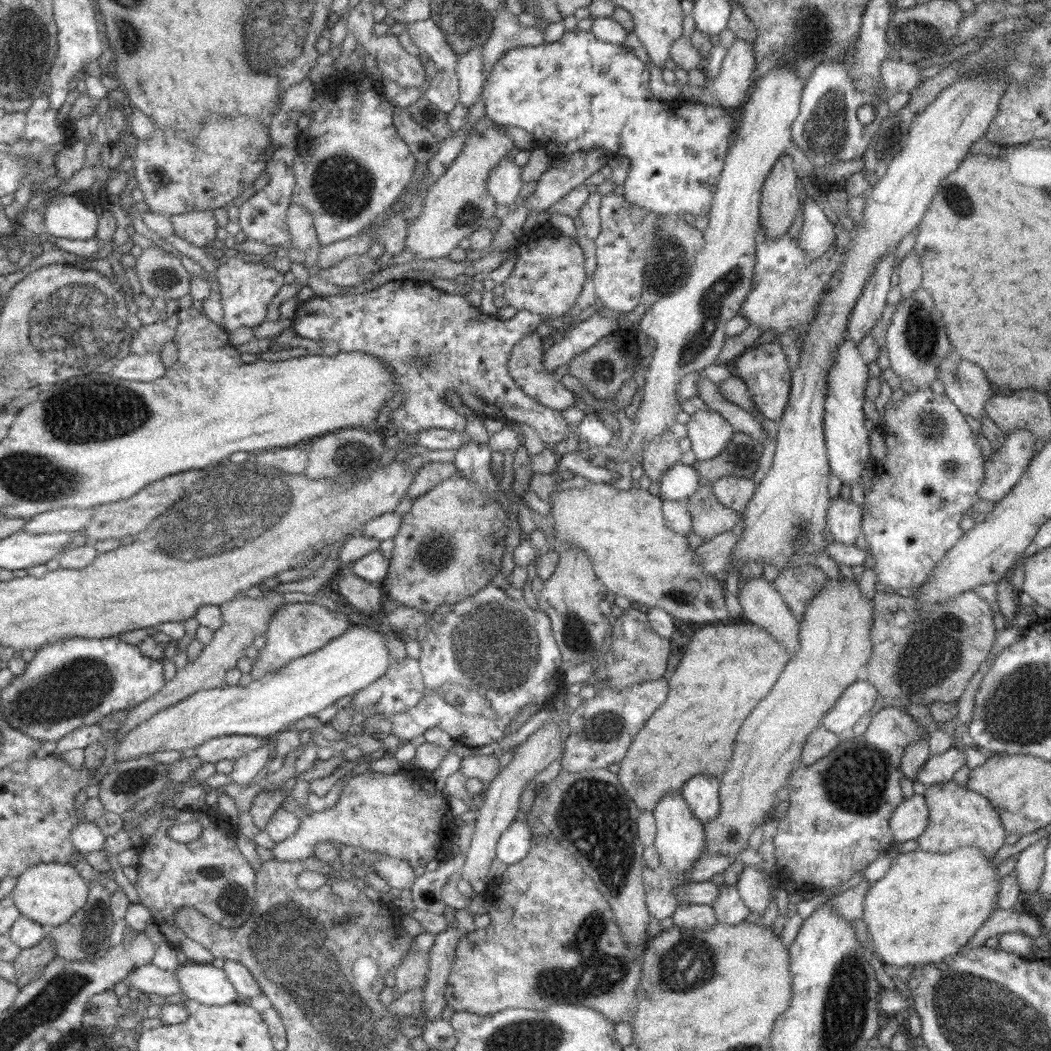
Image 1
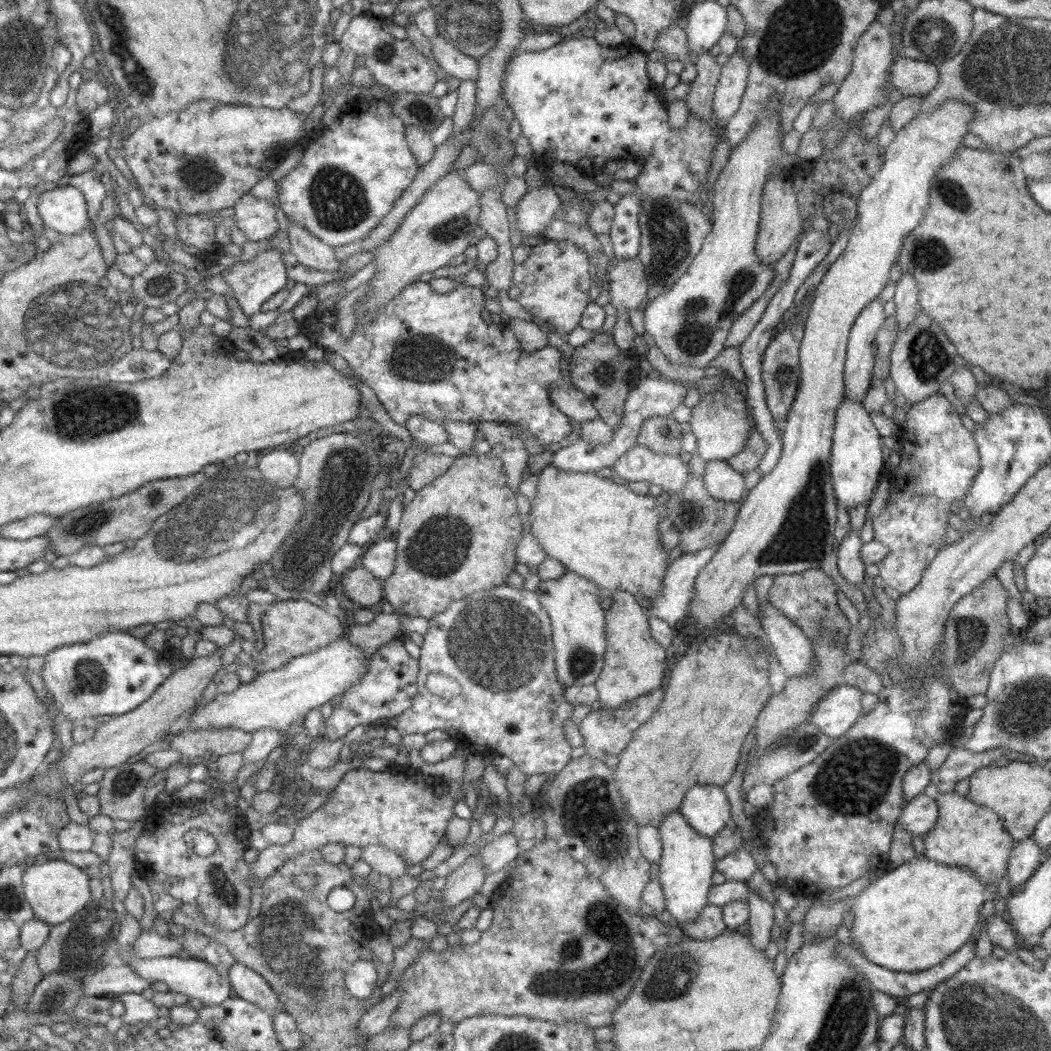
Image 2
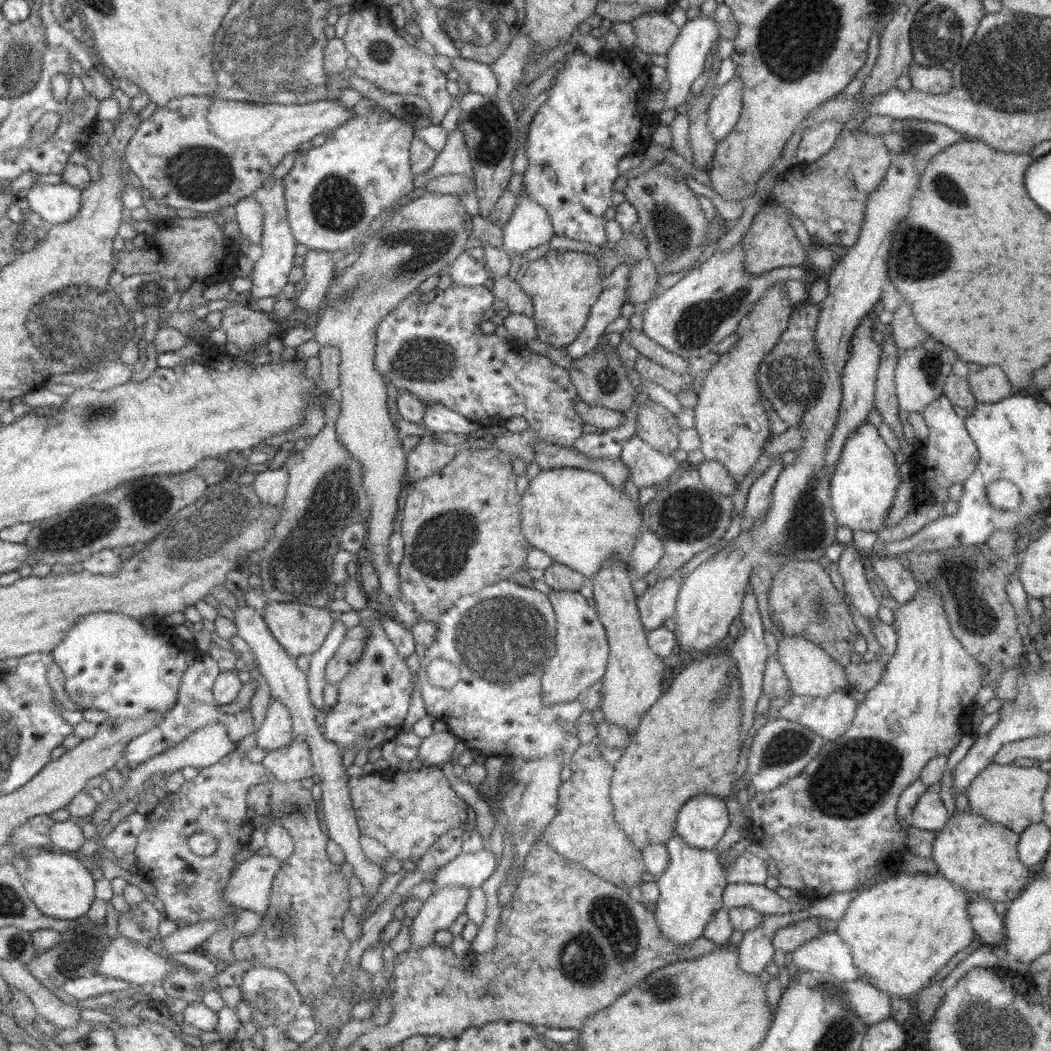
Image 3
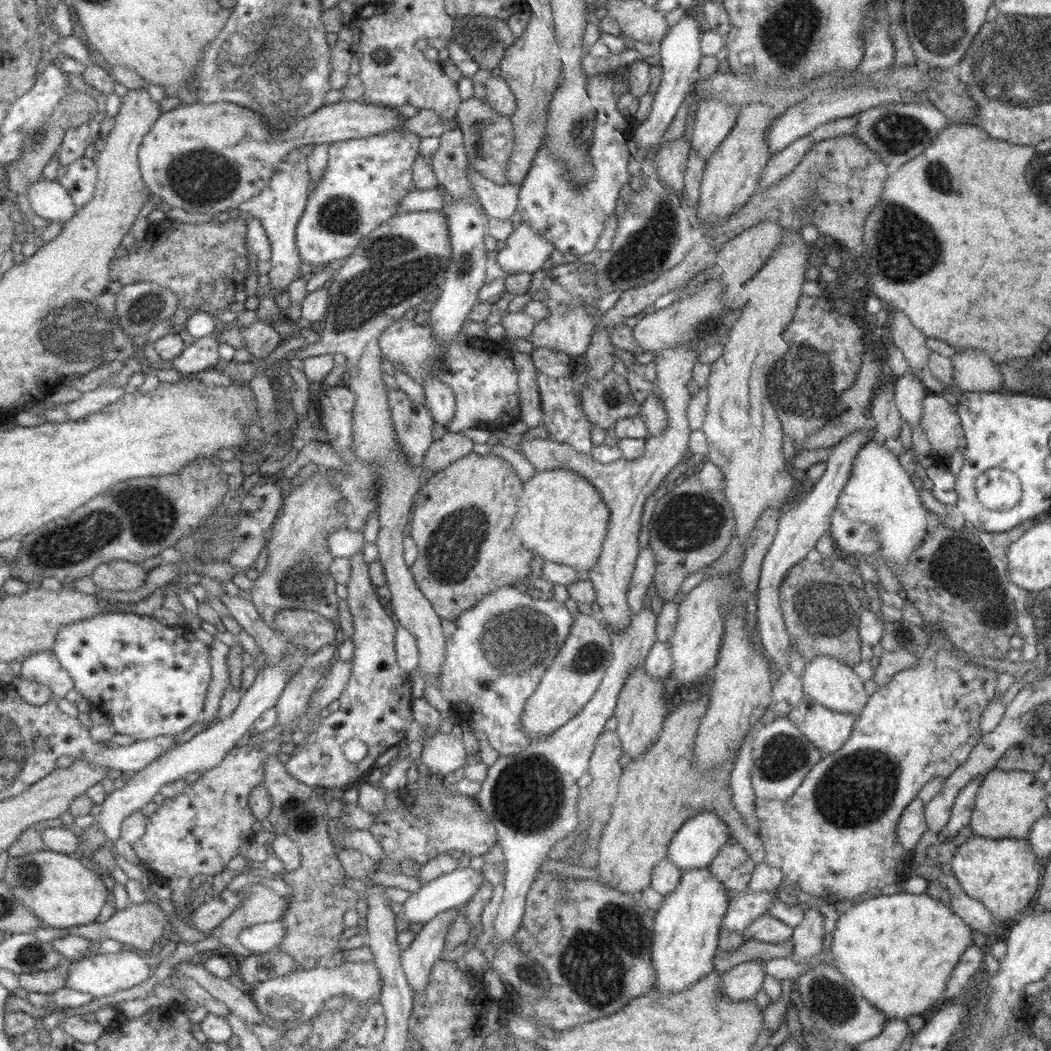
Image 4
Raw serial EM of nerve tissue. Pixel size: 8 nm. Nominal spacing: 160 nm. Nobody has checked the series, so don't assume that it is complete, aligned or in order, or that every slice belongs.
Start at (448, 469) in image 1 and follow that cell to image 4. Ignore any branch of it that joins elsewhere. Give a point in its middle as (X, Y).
(451, 447)

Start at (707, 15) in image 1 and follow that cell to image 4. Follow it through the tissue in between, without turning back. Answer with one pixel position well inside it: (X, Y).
(680, 50)

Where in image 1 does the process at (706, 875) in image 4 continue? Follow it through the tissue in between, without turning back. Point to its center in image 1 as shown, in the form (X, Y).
(679, 836)

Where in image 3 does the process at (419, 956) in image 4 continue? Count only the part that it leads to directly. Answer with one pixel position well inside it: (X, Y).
(446, 904)

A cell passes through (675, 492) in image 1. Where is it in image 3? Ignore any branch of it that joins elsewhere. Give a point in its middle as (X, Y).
(648, 468)

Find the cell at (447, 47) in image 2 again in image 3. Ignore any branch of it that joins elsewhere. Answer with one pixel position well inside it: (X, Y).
(481, 79)

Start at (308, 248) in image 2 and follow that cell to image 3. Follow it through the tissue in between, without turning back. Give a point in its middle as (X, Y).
(319, 271)

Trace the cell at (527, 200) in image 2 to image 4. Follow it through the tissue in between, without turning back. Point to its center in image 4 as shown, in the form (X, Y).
(526, 249)

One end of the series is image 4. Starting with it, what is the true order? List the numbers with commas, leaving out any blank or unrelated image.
4, 3, 2, 1

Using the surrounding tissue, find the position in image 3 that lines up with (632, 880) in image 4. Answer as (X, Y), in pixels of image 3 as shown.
(627, 874)

